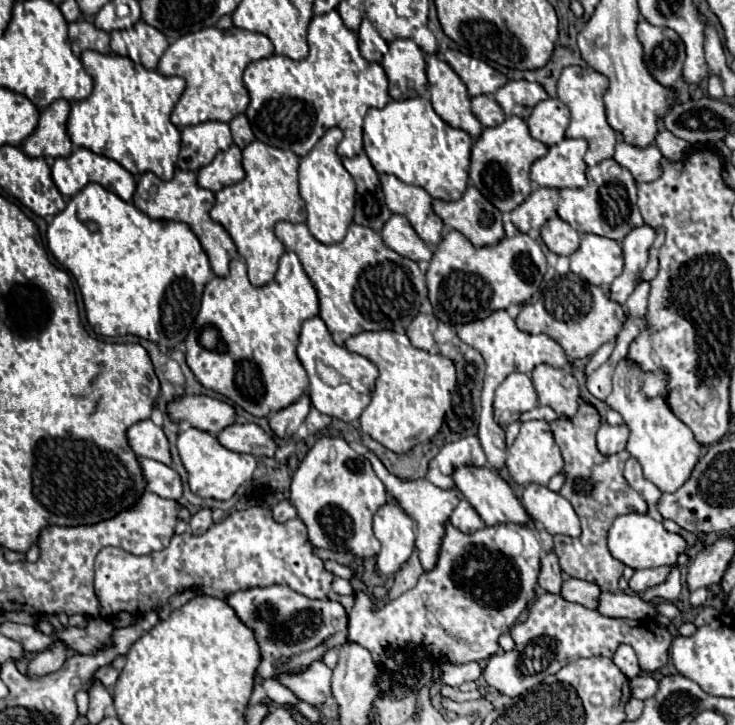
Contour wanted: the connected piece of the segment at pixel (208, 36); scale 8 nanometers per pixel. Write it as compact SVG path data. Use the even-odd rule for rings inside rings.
M212 26L180 36L166 48L158 64L160 74L182 76L186 80L186 90L172 112L172 124L178 128L186 128L206 120L230 122L234 116L242 114L250 102L248 90L242 82L244 68L250 62L268 58L272 54L274 46L264 34L242 28L220 30Z

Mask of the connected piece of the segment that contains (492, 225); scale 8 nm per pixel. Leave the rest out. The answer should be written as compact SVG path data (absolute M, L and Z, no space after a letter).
M468 186L458 202L434 200L434 212L444 224L462 232L474 246L492 246L504 238L502 212L474 186Z

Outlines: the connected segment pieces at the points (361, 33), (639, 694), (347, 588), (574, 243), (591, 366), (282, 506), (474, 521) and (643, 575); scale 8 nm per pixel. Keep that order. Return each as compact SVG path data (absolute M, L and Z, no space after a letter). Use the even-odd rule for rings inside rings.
M368 18L362 20L360 30L358 30L358 38L360 38L360 48L362 48L362 42L364 42L364 44L372 44L372 46L382 54L382 56L384 56L386 50L388 50L388 44L378 36L374 24L372 24Z
M640 674L638 678L630 680L630 688L632 688L632 696L634 698L646 700L646 698L652 698L656 694L658 682L650 674Z
M334 576L331 588L333 591L341 595L353 595L354 594L354 590L350 582L338 576Z
M552 218L542 226L542 240L548 250L558 256L570 256L580 246L578 232L560 218Z
M606 342L592 358L590 358L590 362L586 364L586 376L588 374L592 374L604 360L608 360L608 356L612 354L612 350L614 350L614 346L616 346L616 342Z
M288 500L276 504L276 506L272 508L272 514L274 514L274 520L280 522L280 524L282 524L282 522L288 522L288 520L292 520L292 518L296 518L296 510L294 510L294 506L292 506Z
M460 500L460 504L454 508L454 512L452 512L452 516L450 516L450 522L458 528L458 530L462 530L462 532L476 532L476 530L480 530L480 528L484 528L486 524L482 522L482 518L478 516L478 512L470 506L470 502L468 500Z
M660 566L660 568L650 568L650 570L636 570L634 576L628 580L628 586L632 592L642 594L648 588L654 588L658 584L662 584L668 576L670 568L668 566Z

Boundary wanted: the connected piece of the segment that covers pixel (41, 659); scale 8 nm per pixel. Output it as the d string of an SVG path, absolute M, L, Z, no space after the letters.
M56 642L52 648L36 654L30 662L28 662L28 670L26 676L28 678L38 678L38 676L46 676L52 674L56 670L62 668L66 660L66 646L62 642Z

